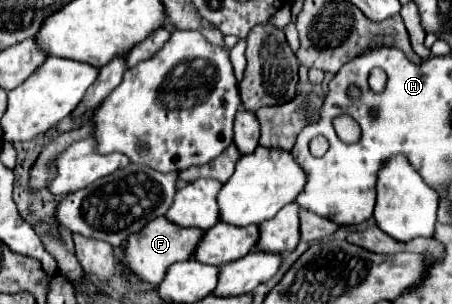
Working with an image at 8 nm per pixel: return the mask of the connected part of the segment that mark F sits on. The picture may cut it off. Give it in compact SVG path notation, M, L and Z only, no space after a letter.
M160 216L158 220L152 220L146 228L142 228L142 232L128 236L128 240L124 242L124 266L128 266L134 274L142 276L142 280L150 284L160 284L174 262L182 262L194 256L194 250L202 236L204 230L200 228L184 228L170 222L166 216Z

